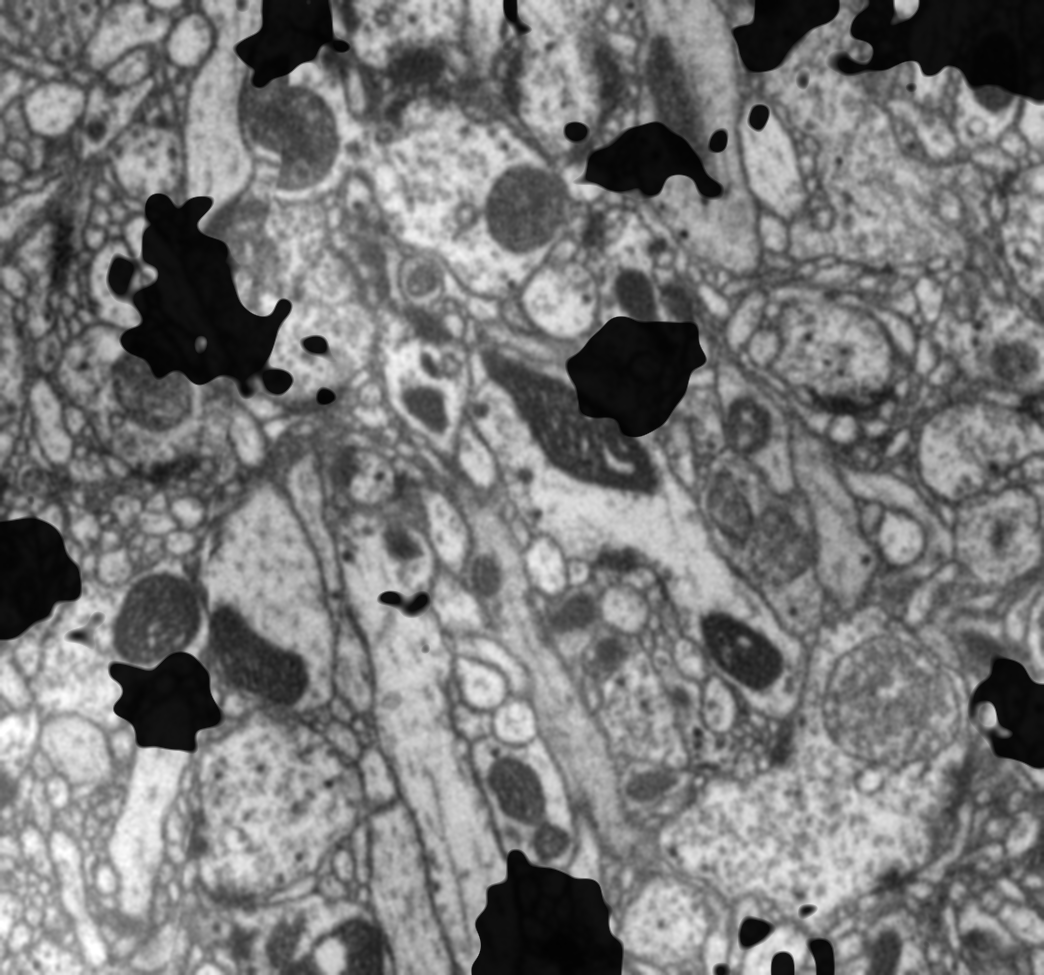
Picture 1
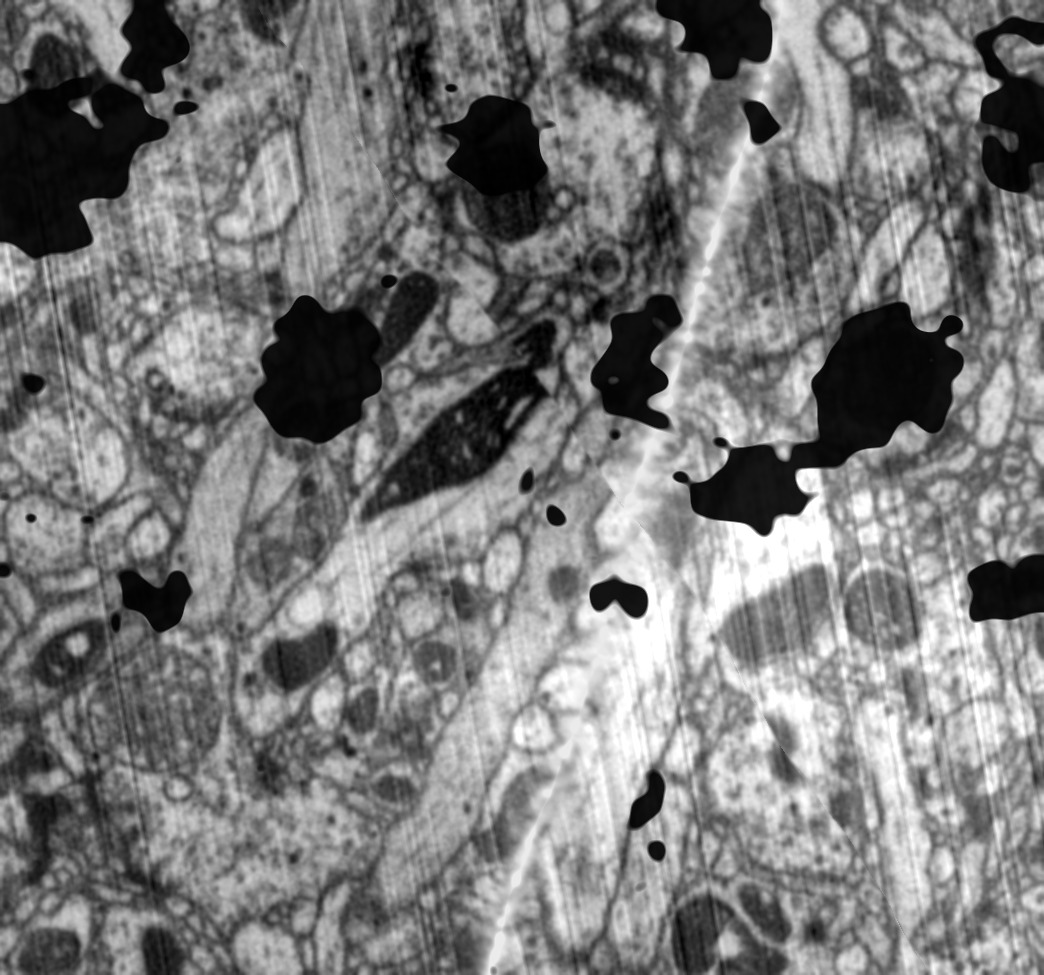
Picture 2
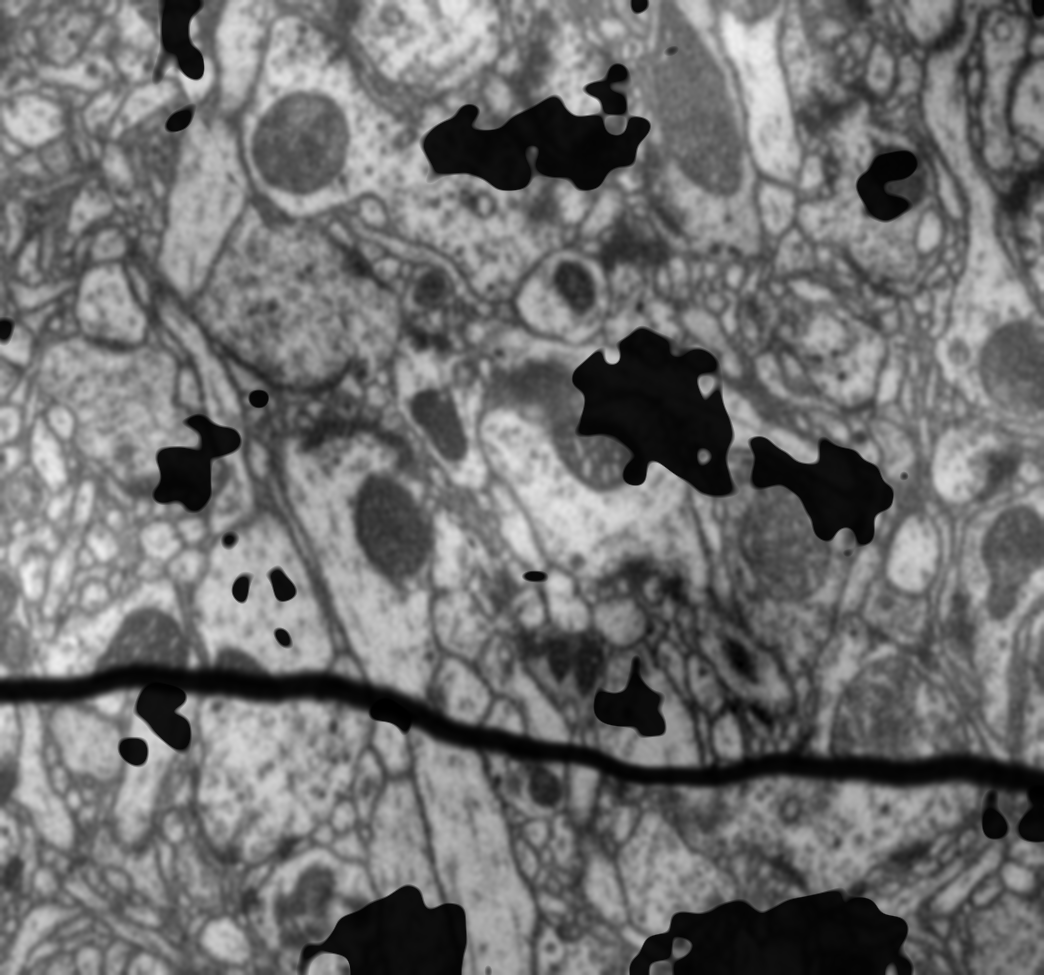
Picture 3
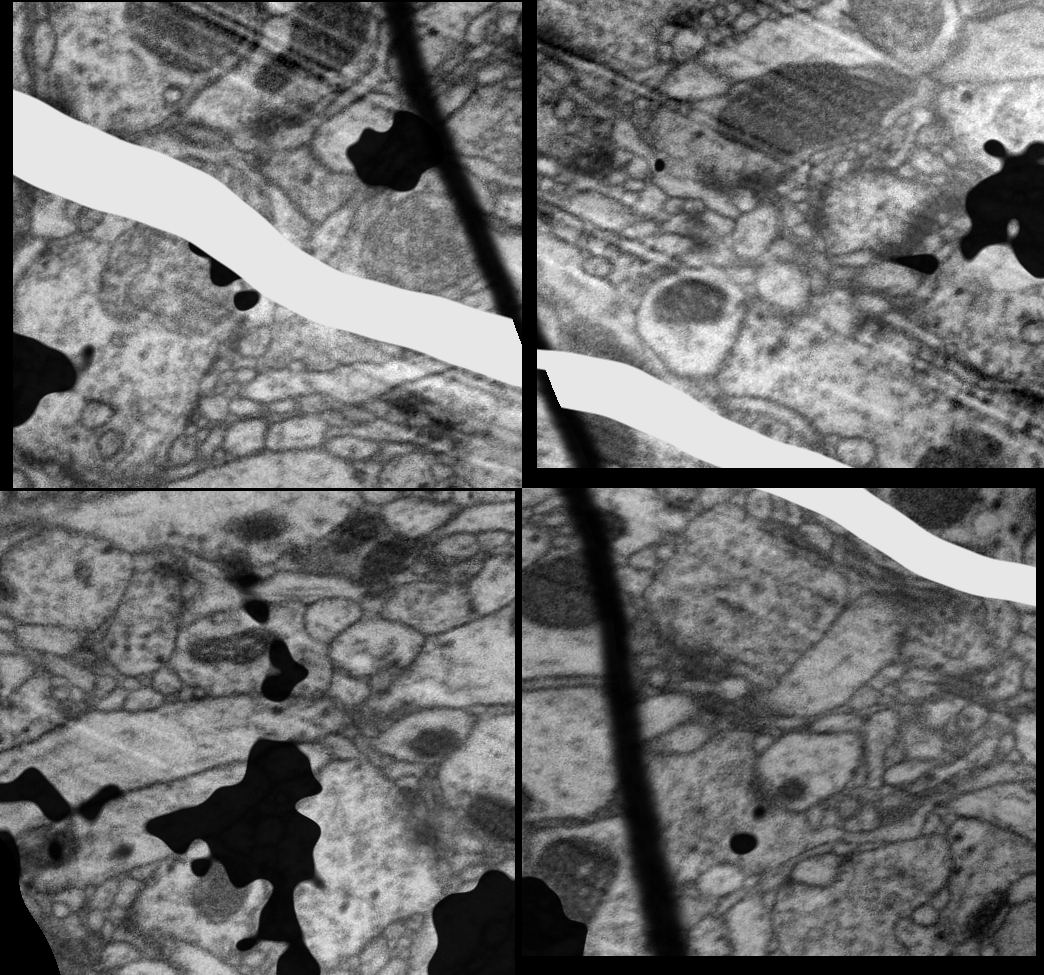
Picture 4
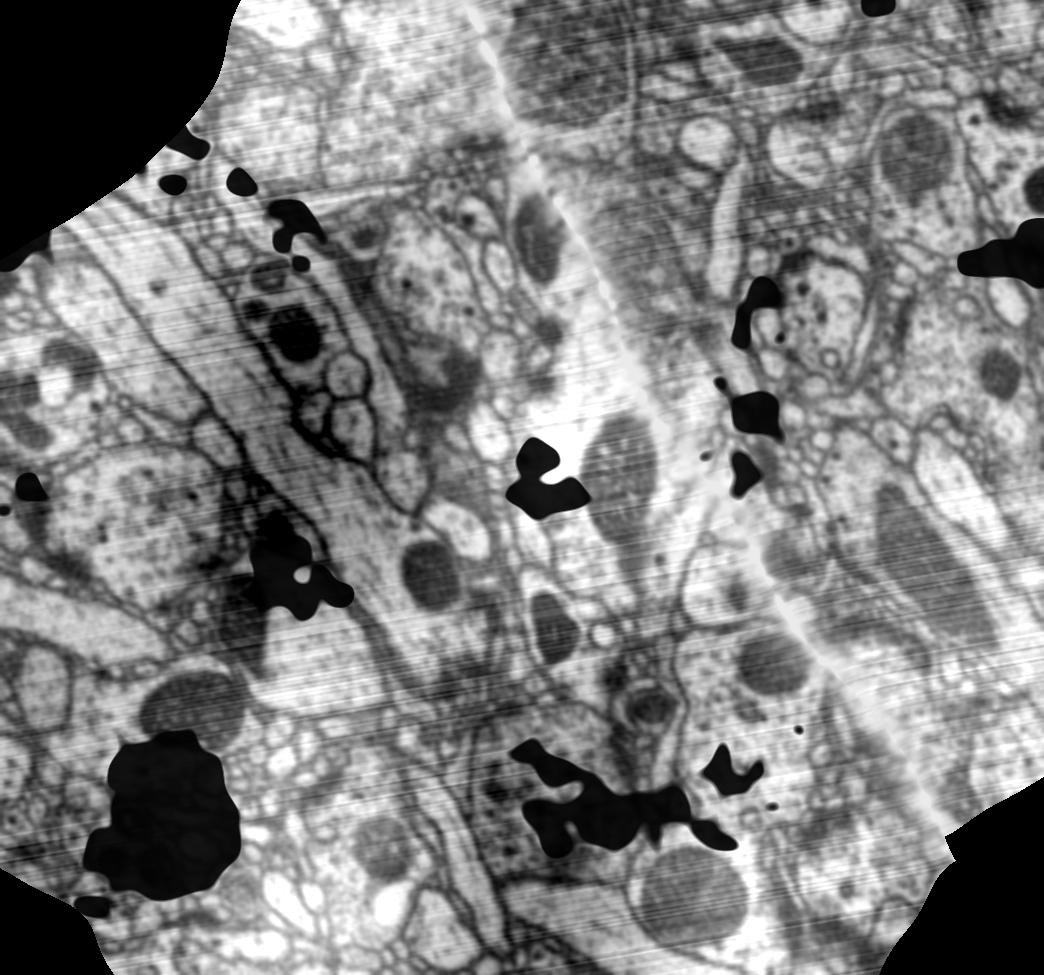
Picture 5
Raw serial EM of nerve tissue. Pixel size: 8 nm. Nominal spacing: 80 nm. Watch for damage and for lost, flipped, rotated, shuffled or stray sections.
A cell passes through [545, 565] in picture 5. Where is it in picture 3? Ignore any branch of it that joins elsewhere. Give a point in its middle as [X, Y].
[515, 531]

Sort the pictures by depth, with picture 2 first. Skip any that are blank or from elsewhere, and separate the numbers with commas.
2, 1, 5, 3, 4

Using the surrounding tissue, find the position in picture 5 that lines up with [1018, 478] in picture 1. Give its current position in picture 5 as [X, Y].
[825, 84]

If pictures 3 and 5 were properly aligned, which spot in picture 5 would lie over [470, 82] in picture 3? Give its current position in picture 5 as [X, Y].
[839, 791]

